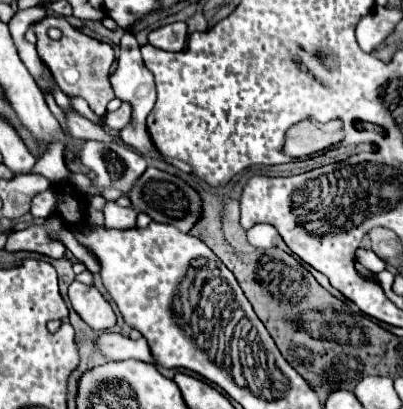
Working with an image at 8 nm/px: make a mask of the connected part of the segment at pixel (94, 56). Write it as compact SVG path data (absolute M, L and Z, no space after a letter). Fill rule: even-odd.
M45 17L43 23L35 25L35 33L37 33L37 53L39 53L41 61L51 69L51 73L53 73L57 85L61 87L61 91L69 97L71 95L83 97L89 103L91 111L95 115L103 117L105 109L107 109L107 103L115 97L113 87L109 83L109 67L115 59L113 47L77 31L63 17ZM51 27L61 29L61 39L55 41L47 35L47 31Z

